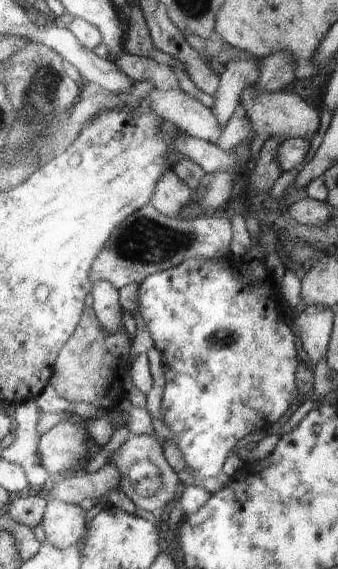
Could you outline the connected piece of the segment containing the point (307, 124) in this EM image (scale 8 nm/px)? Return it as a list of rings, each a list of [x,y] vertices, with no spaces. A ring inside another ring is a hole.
[[[255,85],[247,86],[241,90],[240,105],[251,120],[253,130],[255,130],[253,142],[250,144],[253,154],[257,154],[259,148],[269,138],[299,137],[311,139],[319,128],[320,116],[317,115],[316,109],[309,106],[302,97],[293,93],[259,92]]]

